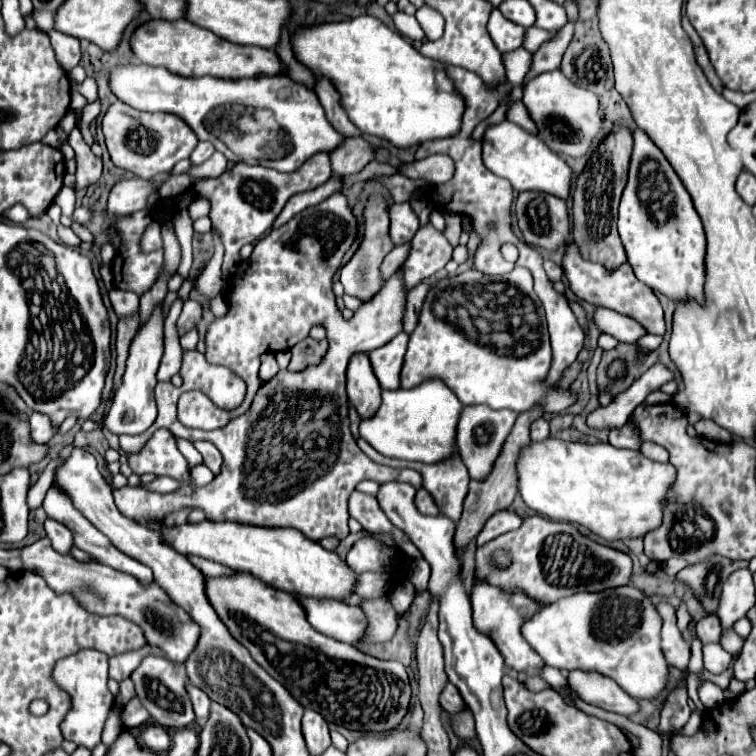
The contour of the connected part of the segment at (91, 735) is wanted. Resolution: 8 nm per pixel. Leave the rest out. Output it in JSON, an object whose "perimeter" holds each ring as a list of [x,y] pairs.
{"perimeter":[[[79,650],[57,664],[53,678],[57,684],[67,684],[67,690],[73,698],[73,708],[61,722],[63,738],[91,750],[101,742],[101,730],[113,704],[113,694],[107,688],[107,656],[99,650]]]}

